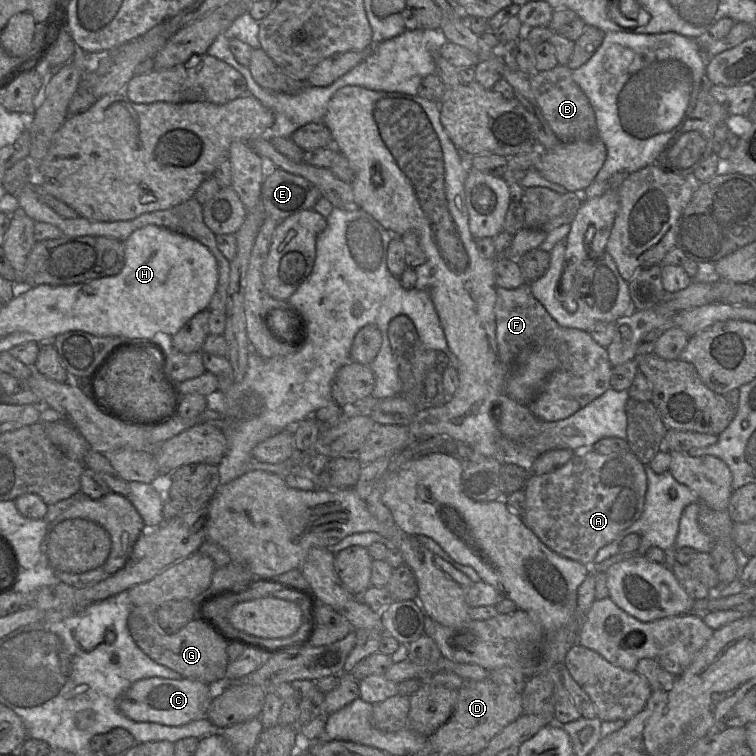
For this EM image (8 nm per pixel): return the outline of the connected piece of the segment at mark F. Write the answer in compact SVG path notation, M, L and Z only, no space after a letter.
M528 283L515 289L497 287L495 316L498 358L507 369L507 378L526 348L548 346L558 355L558 368L548 378L540 394L528 405L538 419L547 422L566 419L611 388L613 366L607 350L588 332L560 326L534 297Z

